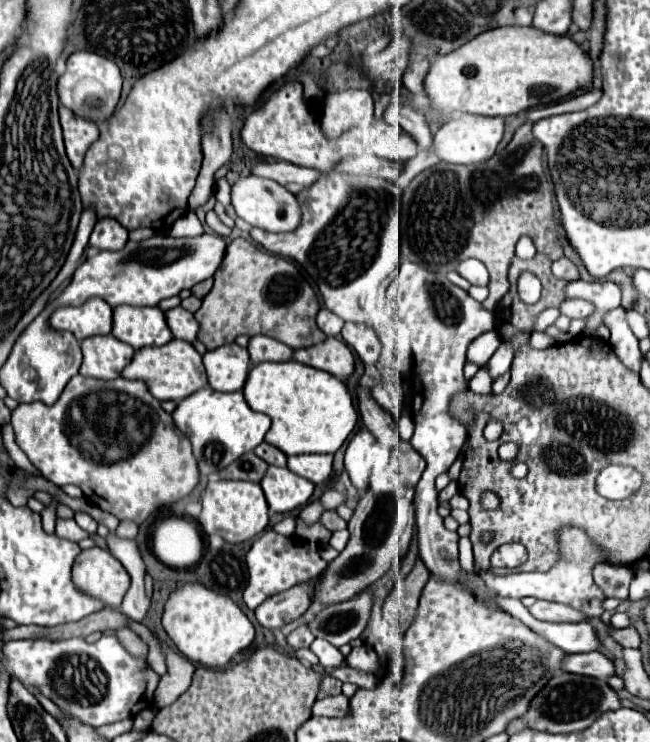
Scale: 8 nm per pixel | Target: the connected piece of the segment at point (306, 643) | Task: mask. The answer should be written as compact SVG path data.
M307 622L301 624L299 628L295 628L295 630L289 634L289 638L287 638L287 642L289 642L291 648L309 648L313 640L315 640L315 636L313 636L313 632L309 630L309 624L307 624Z

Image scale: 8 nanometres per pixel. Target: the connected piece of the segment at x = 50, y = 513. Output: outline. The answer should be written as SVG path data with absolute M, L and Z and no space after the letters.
M53 500L51 502L51 506L47 506L45 510L43 510L43 514L41 514L41 518L43 518L43 530L47 532L47 534L53 534L55 532L55 506L57 506L57 500Z

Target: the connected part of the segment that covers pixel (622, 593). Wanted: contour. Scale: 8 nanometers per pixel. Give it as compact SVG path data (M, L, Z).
M595 566L593 578L601 590L605 590L605 598L621 598L625 600L629 594L629 582L633 578L633 568L627 566Z

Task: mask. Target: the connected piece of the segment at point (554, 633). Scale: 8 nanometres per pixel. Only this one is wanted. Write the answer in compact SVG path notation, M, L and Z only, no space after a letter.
M529 612L523 616L523 622L539 636L555 644L567 654L575 652L593 652L601 646L595 630L587 622L541 622Z

